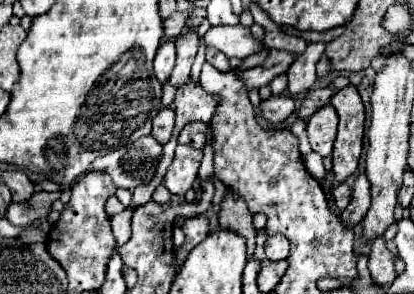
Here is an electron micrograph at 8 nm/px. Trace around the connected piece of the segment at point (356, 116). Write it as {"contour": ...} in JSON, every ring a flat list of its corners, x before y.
{"contour":[[348,85,334,93,330,101,340,117,338,125,338,137,334,141,332,151,332,173,334,183,342,183,346,177,350,177,356,167,362,153,362,139,364,139,364,105,360,101,360,95,354,85]]}

